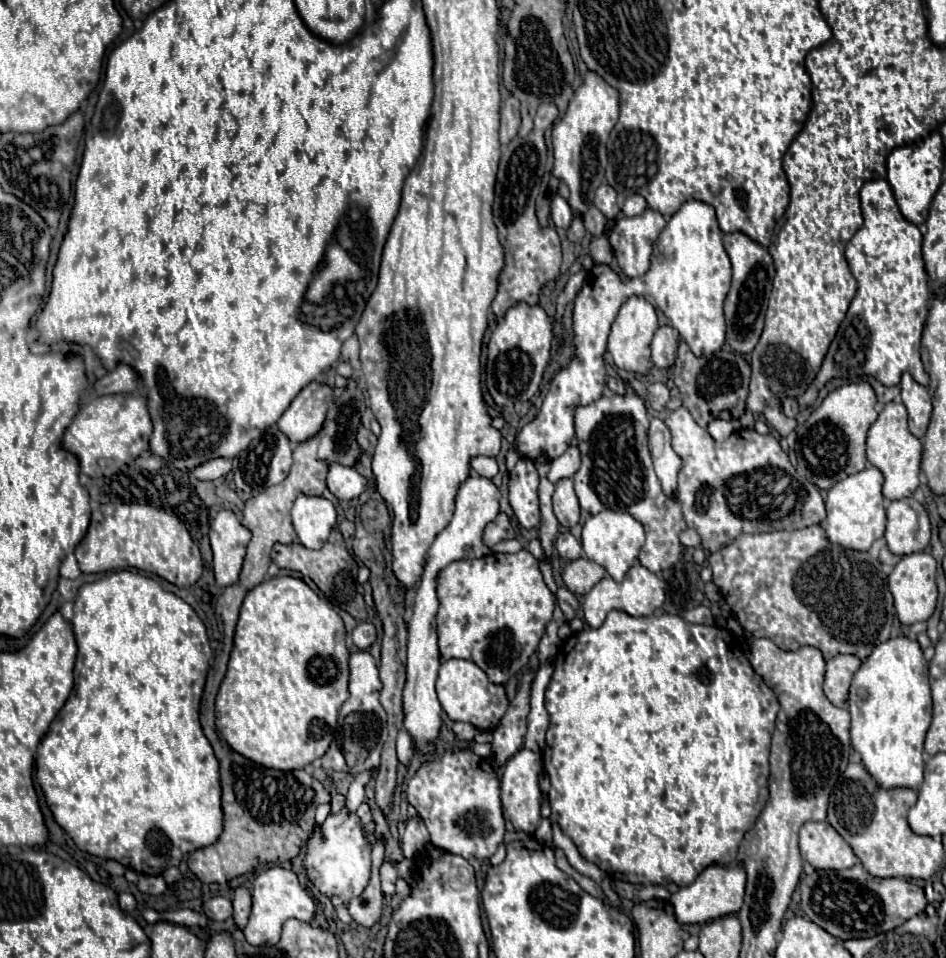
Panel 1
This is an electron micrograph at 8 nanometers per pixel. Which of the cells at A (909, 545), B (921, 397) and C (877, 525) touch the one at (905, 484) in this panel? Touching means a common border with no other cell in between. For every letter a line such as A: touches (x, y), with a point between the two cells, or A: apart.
A: touches (899, 499)
B: touches (907, 421)
C: touches (883, 480)

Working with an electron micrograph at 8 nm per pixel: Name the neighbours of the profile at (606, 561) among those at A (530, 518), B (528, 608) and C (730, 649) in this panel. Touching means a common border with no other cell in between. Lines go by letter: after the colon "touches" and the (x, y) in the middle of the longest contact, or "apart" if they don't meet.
A: apart
B: apart
C: apart

